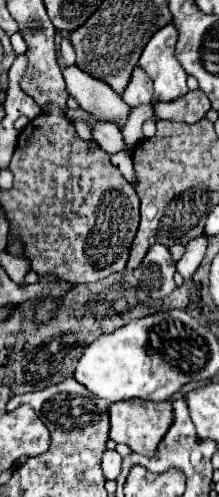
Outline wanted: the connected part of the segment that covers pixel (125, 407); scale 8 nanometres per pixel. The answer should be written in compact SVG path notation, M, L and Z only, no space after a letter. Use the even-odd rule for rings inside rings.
M129 398L123 402L109 404L109 420L111 420L111 430L109 430L111 440L115 440L117 444L127 444L137 454L153 456L157 444L165 436L169 422L173 422L173 410L169 402L165 400L163 402L143 402L139 398Z

